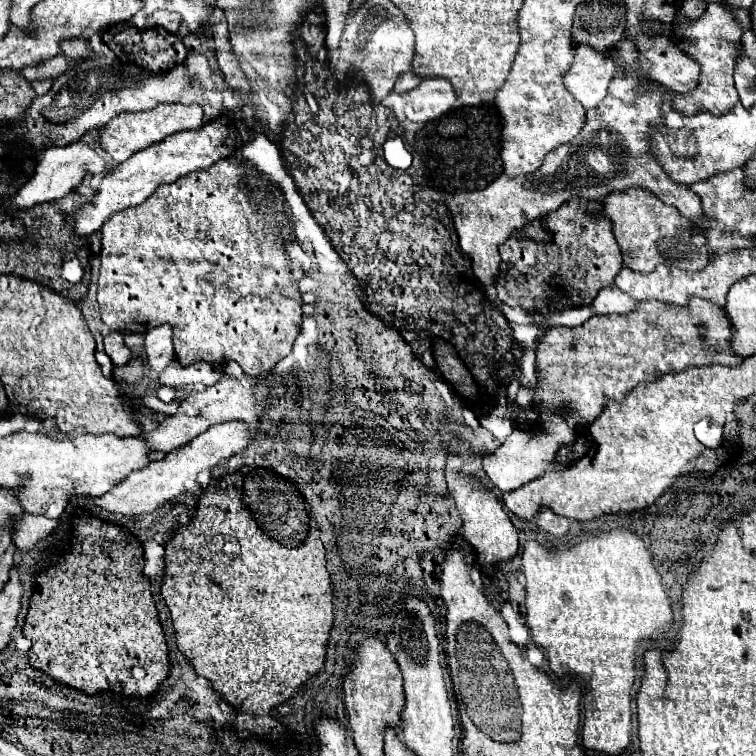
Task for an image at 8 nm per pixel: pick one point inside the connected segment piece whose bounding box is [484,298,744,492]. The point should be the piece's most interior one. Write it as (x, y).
(579, 369)

